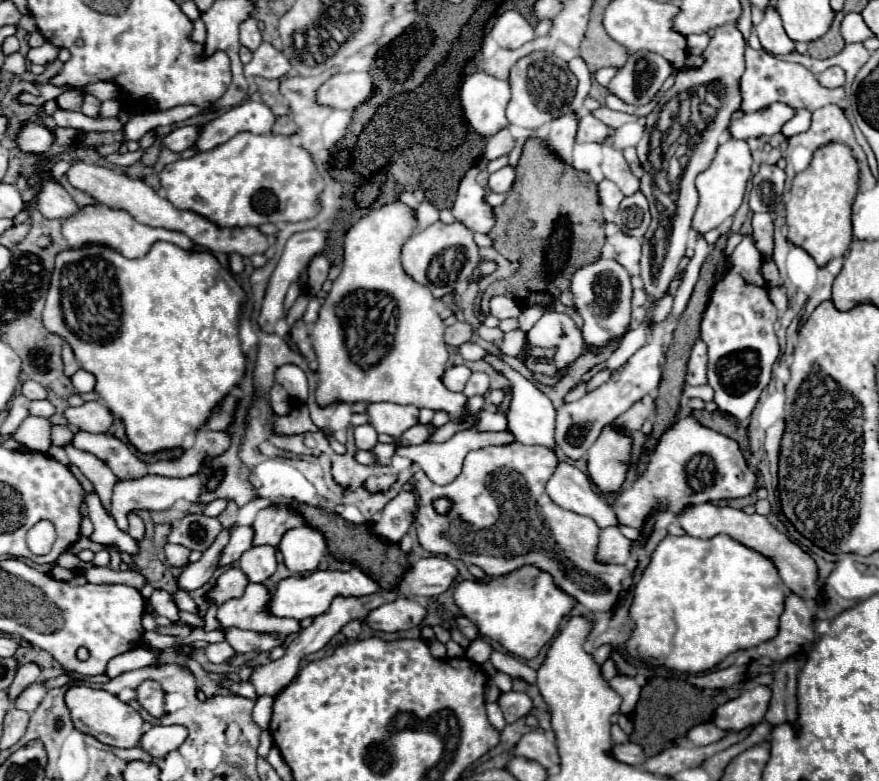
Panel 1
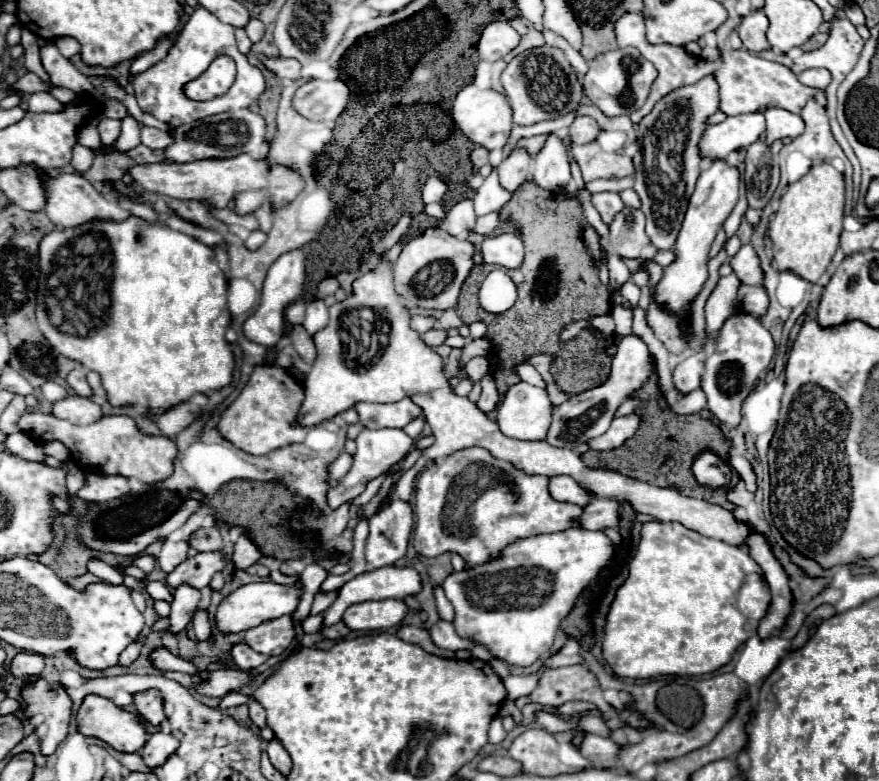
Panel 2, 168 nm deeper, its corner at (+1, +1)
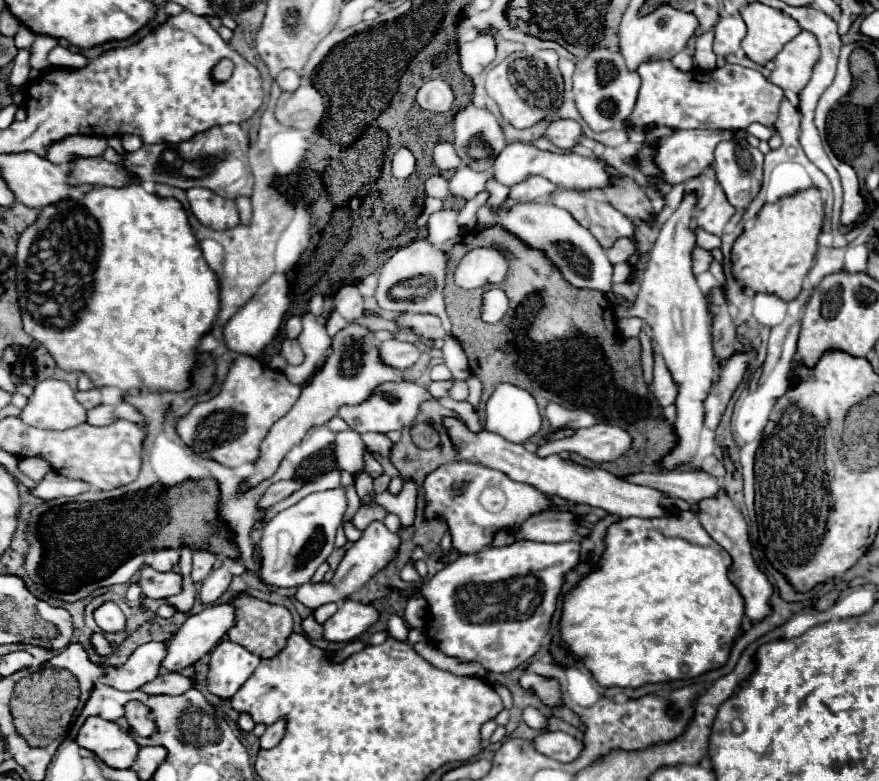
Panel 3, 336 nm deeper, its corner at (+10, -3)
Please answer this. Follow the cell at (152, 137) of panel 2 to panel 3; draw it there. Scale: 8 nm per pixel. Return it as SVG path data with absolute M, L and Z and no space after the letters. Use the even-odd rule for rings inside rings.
M122 134L122 136L120 136L120 140L122 140L122 148L124 148L126 152L138 150L138 148L142 146L142 138L140 138L140 136L136 136L136 134Z

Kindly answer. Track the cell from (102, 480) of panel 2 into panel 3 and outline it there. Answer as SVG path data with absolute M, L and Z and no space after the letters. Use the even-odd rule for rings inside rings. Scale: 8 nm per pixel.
M48 472L34 488L28 488L28 494L40 500L56 500L62 496L76 496L86 490L92 490L90 484L80 480L68 480L58 472Z

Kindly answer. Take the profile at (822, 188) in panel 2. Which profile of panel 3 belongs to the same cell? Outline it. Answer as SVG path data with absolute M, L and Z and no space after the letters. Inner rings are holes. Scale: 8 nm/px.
M810 188L792 196L786 196L774 204L764 204L762 210L756 216L756 224L748 230L744 230L730 252L730 262L732 262L732 276L744 286L750 288L754 292L762 292L762 294L774 294L780 300L794 300L800 290L802 290L802 280L806 278L814 254L816 254L816 238L820 234L822 228L822 200L820 200L820 190Z

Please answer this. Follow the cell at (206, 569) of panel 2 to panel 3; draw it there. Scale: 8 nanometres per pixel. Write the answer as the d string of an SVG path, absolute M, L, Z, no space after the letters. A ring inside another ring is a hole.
M146 566L140 570L140 588L146 598L166 600L182 590L182 576L176 572L158 572Z

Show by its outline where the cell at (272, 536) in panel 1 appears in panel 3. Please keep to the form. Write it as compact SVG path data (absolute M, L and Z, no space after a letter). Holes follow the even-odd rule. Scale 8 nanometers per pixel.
M222 566L218 570L214 570L202 584L200 584L200 600L204 604L214 604L222 594L224 590L228 588L232 580L232 574L228 570L228 566Z

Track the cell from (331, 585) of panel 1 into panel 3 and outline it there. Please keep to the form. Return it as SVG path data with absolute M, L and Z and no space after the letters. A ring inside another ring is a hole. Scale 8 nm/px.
M214 604L208 606L206 610L192 614L184 620L184 624L170 634L168 642L166 642L166 658L162 660L162 668L170 670L170 672L178 672L186 666L192 666L196 660L200 660L202 656L206 656L208 652L212 652L212 648L220 642L220 638L234 626L234 606L232 604Z

